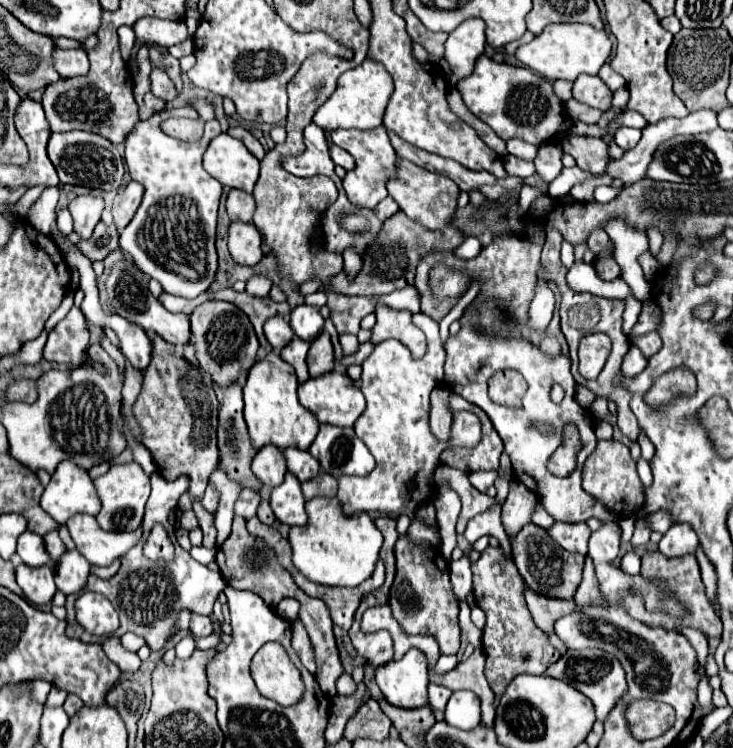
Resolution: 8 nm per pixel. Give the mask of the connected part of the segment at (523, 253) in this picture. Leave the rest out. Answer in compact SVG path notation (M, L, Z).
M502 235L502 237L496 237L490 245L482 247L478 257L468 259L468 261L458 259L452 251L430 251L418 263L416 277L414 277L414 283L412 283L422 297L422 313L430 315L434 321L440 321L456 305L456 301L450 301L450 305L438 305L438 309L434 309L434 305L430 305L430 289L426 285L428 271L434 267L434 263L446 263L446 265L454 265L456 269L466 269L472 275L472 279L484 277L482 293L486 293L486 297L494 297L494 299L502 301L510 315L524 321L524 317L528 315L528 305L534 297L534 287L536 287L536 279L538 279L538 269L540 269L540 249L542 249L540 245L526 243L518 237L504 237Z

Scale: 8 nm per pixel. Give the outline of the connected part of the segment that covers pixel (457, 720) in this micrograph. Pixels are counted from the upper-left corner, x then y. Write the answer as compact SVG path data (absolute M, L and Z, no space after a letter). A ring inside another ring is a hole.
M454 691L446 711L444 711L446 723L470 731L480 725L480 701L478 695L472 691Z

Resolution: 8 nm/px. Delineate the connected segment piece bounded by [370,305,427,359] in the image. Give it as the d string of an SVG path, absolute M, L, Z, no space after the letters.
M378 305L376 317L378 317L378 321L374 325L372 339L370 339L374 345L384 339L398 339L409 349L412 349L415 359L424 356L427 347L426 337L412 323L412 315L408 311L396 311L396 309Z

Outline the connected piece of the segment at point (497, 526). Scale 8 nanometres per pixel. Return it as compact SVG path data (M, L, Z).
M492 507L488 509L486 513L474 517L468 521L466 525L466 531L464 531L464 537L470 545L474 545L474 541L482 535L490 535L490 537L496 537L500 541L500 549L510 551L510 541L508 541L508 535L500 523L500 509L498 507Z

